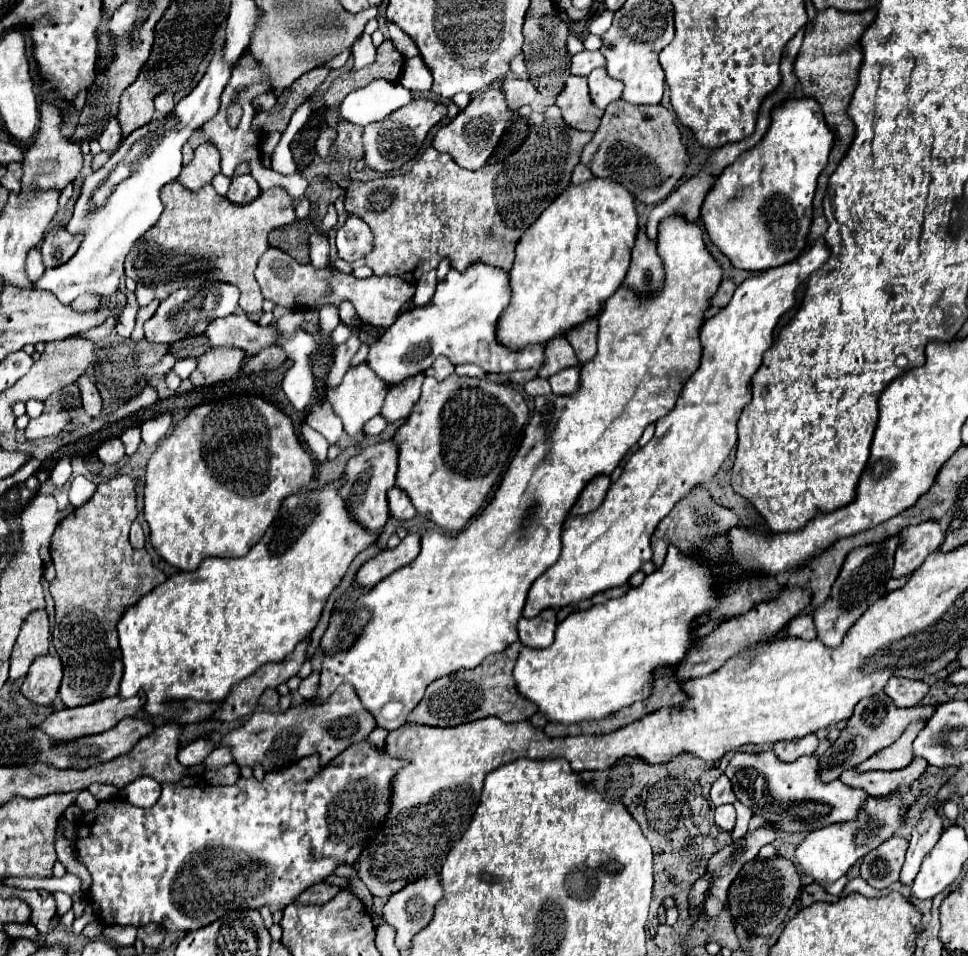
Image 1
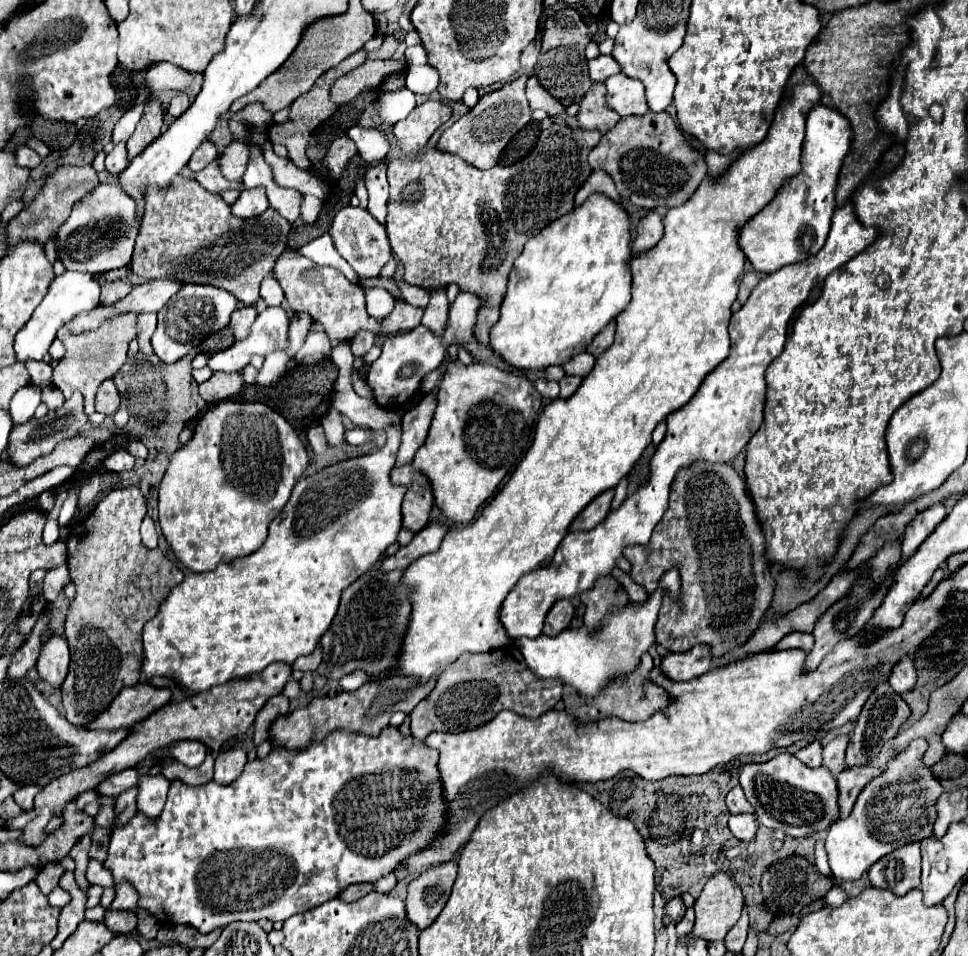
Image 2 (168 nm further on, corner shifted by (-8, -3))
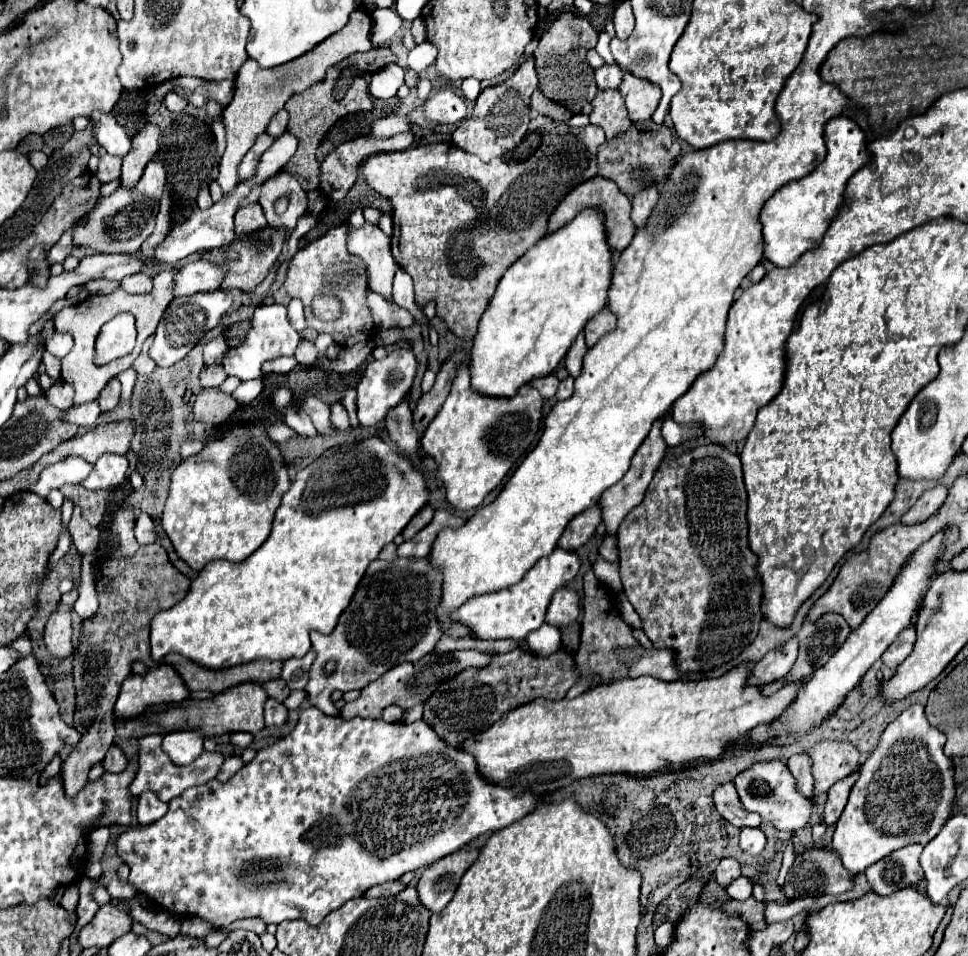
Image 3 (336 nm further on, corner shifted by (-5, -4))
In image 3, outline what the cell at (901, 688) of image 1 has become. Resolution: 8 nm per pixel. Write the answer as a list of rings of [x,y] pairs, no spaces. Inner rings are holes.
[[[909,625],[905,631],[899,633],[899,637],[889,645],[889,649],[881,655],[883,665],[887,665],[891,671],[895,671],[895,667],[899,667],[903,663],[903,659],[911,653],[915,645],[915,627]]]

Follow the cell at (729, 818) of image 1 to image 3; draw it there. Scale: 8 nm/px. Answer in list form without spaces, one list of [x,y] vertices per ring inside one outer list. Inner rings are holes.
[[[741,827],[741,849],[749,855],[759,855],[765,847],[765,835],[759,827]]]

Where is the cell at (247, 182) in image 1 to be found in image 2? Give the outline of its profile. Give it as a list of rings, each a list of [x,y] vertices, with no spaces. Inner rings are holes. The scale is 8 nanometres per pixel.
[[[260,188],[242,190],[240,198],[232,204],[232,214],[236,218],[254,218],[268,210],[268,198]]]

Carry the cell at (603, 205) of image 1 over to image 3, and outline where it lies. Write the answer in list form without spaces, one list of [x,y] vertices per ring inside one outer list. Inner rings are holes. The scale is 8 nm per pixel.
[[[599,207],[581,211],[573,221],[559,231],[547,233],[531,249],[527,249],[501,277],[497,291],[479,321],[477,337],[473,341],[471,357],[471,385],[475,391],[491,397],[513,397],[517,387],[529,383],[535,377],[555,373],[565,353],[601,309],[607,307],[607,293],[611,287],[613,259],[611,247],[605,239],[605,217]]]

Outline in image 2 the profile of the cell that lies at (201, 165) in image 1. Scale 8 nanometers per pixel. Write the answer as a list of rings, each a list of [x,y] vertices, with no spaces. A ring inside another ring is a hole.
[[[234,140],[220,156],[220,168],[222,168],[222,174],[232,180],[232,182],[242,182],[242,176],[244,176],[244,170],[246,170],[246,164],[248,164],[248,144],[246,142],[240,142],[240,140]]]

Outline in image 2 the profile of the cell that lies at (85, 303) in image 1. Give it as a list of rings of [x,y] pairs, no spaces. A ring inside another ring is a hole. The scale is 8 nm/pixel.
[[[116,280],[116,282],[108,282],[106,286],[102,286],[102,298],[100,298],[100,304],[102,306],[110,306],[118,300],[122,300],[124,296],[128,296],[132,292],[134,284],[132,282],[126,282],[126,280]]]

